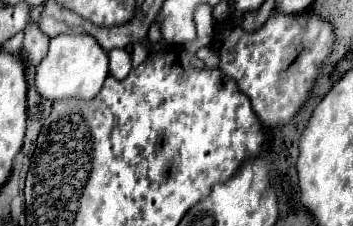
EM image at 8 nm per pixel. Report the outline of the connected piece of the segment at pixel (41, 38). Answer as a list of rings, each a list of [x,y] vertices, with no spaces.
[[[30,21],[28,27],[24,29],[24,43],[22,49],[26,51],[26,63],[30,67],[38,67],[44,55],[48,53],[48,41],[50,37],[40,31],[40,25],[36,21]]]

